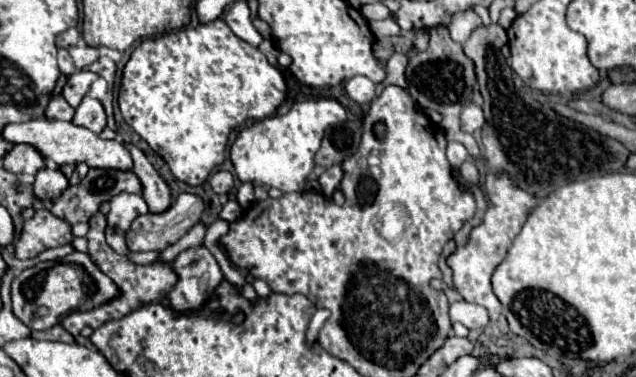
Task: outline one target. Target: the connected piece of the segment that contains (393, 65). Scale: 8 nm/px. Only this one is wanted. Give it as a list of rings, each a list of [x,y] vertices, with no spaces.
[[[394,53],[388,61],[386,61],[386,79],[382,83],[376,85],[378,91],[382,91],[386,85],[400,85],[406,87],[406,79],[404,79],[404,69],[406,69],[406,55]]]

